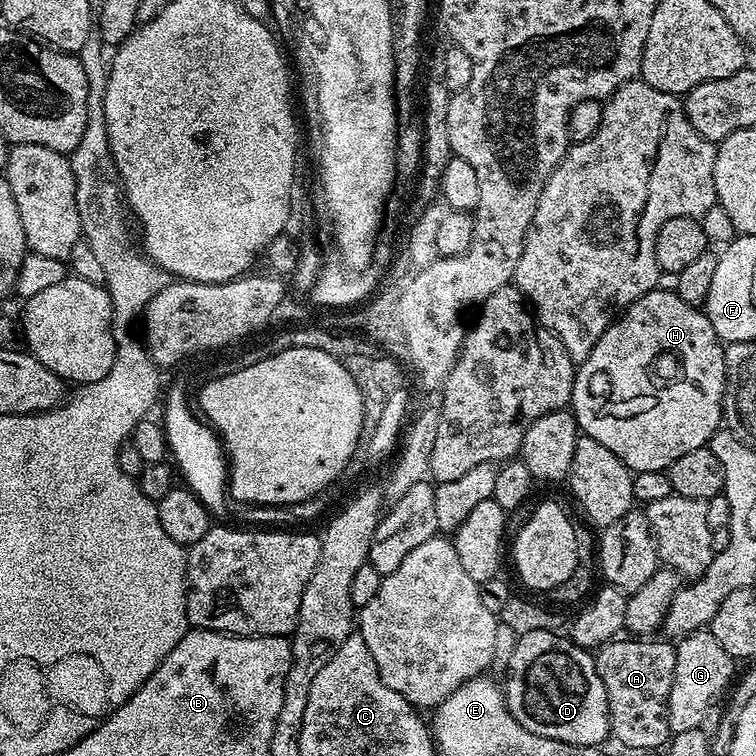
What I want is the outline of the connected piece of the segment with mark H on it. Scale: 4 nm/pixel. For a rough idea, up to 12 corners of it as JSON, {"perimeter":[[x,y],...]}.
{"perimeter":[[676,291],[628,305],[570,411],[633,473],[722,424],[724,344]]}

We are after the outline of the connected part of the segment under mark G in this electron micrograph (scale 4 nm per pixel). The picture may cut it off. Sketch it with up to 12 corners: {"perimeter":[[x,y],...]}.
{"perimeter":[[711,630],[676,644],[668,721],[705,727],[733,683],[732,656]]}

